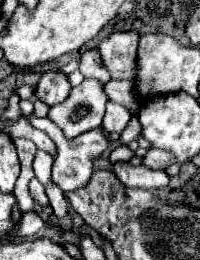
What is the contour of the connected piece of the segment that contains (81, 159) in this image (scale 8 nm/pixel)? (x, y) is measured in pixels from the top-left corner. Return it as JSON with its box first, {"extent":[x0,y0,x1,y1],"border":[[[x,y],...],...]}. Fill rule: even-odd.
{"extent":[28,115,106,191],"border":[[[30,115],[28,119],[32,121],[34,127],[46,131],[46,133],[50,135],[50,139],[52,139],[52,141],[56,143],[56,147],[58,147],[58,155],[56,155],[54,167],[52,167],[52,179],[54,179],[54,183],[56,183],[62,191],[78,191],[80,187],[86,187],[86,185],[88,185],[88,179],[92,177],[92,163],[94,163],[94,159],[104,151],[104,141],[106,141],[104,131],[98,127],[98,129],[88,131],[86,135],[80,135],[80,137],[76,137],[76,139],[70,141],[70,139],[64,137],[64,133],[62,133],[50,119],[46,119],[46,117],[44,117],[44,119],[38,119],[38,117],[34,117],[34,115]]]}

